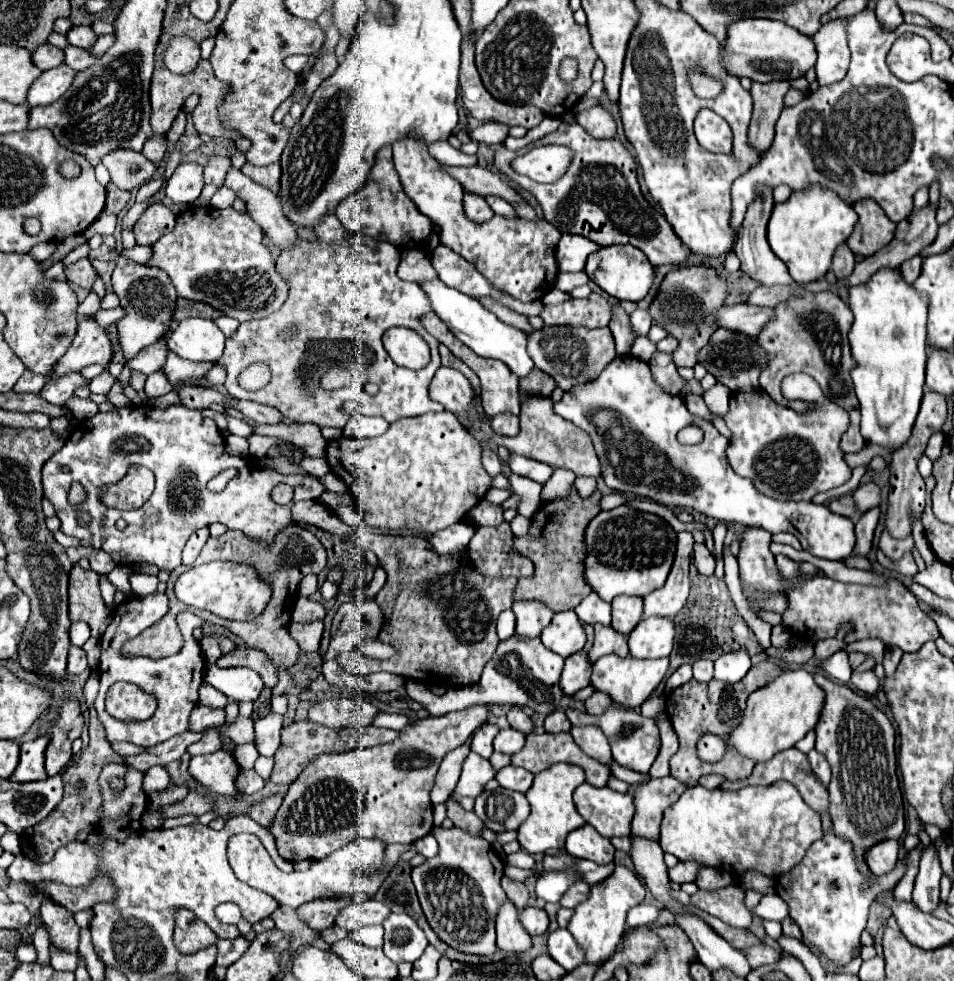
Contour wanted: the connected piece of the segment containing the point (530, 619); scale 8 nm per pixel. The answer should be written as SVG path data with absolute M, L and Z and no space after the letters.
M516 601L512 605L516 615L516 635L522 639L540 637L542 629L552 621L552 611L538 601Z

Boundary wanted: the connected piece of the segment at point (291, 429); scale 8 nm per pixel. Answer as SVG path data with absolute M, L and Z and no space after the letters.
M290 423L290 425L254 425L254 433L286 439L306 449L306 455L324 455L326 439L318 425L312 423Z

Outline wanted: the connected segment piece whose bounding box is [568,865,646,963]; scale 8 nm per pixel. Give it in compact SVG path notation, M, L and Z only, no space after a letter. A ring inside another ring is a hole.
M616 865L614 873L608 879L604 879L596 887L590 887L588 899L574 909L574 915L568 923L568 931L586 951L586 963L602 963L614 953L626 927L626 913L642 903L644 893L646 887L640 877L622 865Z

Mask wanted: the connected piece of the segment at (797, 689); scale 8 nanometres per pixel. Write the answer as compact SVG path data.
M786 671L780 677L776 677L768 687L762 687L760 691L754 691L748 697L746 711L742 715L740 725L720 739L718 735L706 733L698 739L698 757L708 763L720 761L728 751L736 751L742 757L752 759L754 763L764 763L772 759L778 751L786 751L796 745L810 729L814 729L820 709L824 703L824 691L814 683L814 677L804 671Z

